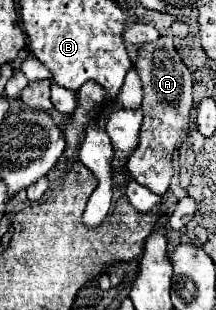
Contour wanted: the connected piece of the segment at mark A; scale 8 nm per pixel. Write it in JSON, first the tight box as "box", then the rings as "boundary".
{"box":[127,37,193,195],"boundary":[[[159,37],[155,43],[145,43],[137,51],[133,67],[143,83],[143,129],[139,149],[127,161],[127,171],[137,183],[163,195],[171,185],[175,153],[183,143],[187,143],[191,133],[193,77],[177,55],[171,37]]]}

